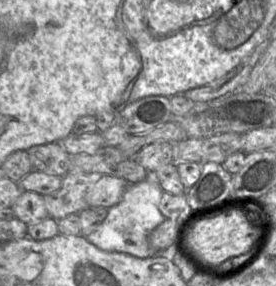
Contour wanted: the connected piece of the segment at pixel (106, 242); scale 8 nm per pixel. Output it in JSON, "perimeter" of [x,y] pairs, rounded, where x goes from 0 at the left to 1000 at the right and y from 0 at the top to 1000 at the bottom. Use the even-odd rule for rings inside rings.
{"perimeter":[[[543,608],[514,636],[467,643],[438,699],[391,731],[377,776],[312,829],[315,843],[384,881],[457,885],[500,902],[551,899],[562,885],[543,857],[543,818],[601,766],[576,731],[591,675]]]}

